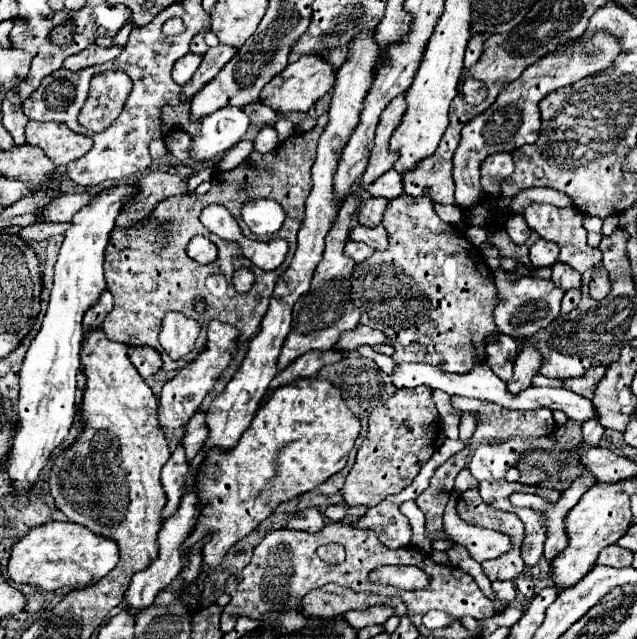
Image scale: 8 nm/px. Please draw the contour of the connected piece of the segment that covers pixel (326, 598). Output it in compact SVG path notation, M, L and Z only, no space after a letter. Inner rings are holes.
M326 584L318 590L312 590L306 594L306 598L302 600L302 612L306 616L318 616L318 618L334 618L334 616L342 616L348 610L368 610L372 606L396 606L398 608L398 616L402 616L406 612L406 604L402 602L402 598L382 598L378 594L370 594L370 592L354 592L348 590L344 586L336 586L336 584Z

